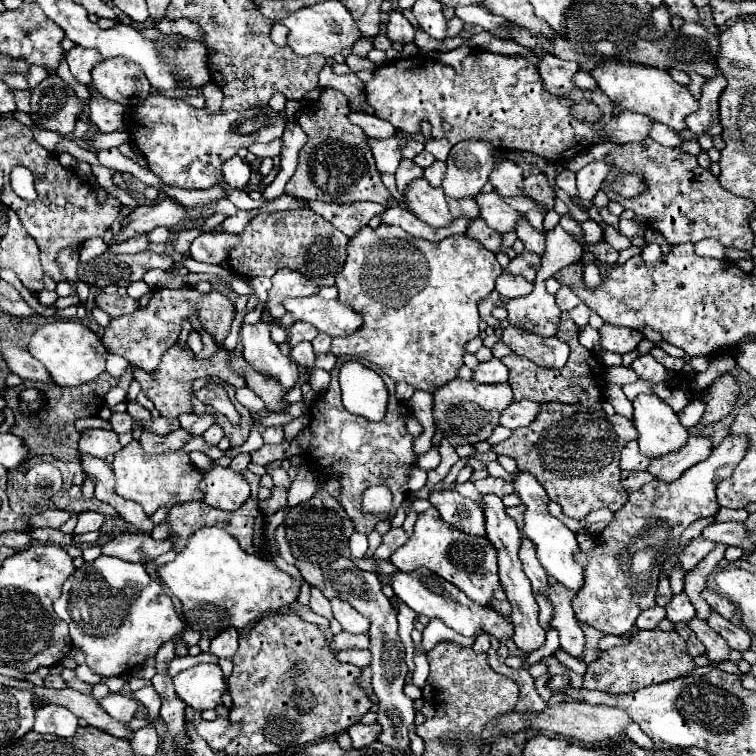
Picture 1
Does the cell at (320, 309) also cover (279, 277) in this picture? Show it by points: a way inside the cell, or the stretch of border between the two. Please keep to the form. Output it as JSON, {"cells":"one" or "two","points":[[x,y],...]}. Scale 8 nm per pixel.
{"cells":"two","points":[[287,311],[283,305],[284,300],[290,298],[313,296],[318,293]]}

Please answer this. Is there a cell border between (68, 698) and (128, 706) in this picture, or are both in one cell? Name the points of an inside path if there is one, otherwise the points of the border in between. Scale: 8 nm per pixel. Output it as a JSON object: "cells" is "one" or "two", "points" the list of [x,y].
{"cells":"two","points":[[97,701],[97,703],[114,720],[117,720],[118,722],[127,723]]}

